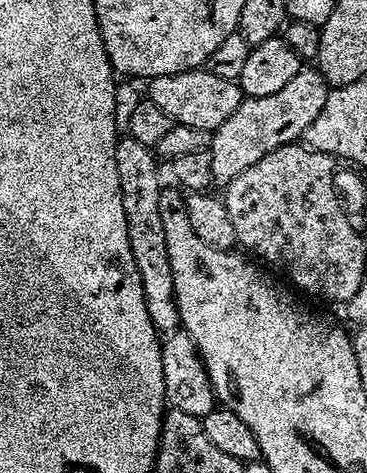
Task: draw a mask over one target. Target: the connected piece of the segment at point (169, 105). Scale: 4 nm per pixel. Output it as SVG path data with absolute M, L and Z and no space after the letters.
M207 69L163 75L151 80L147 87L147 98L152 99L154 105L158 105L158 109L163 109L171 117L173 124L213 133L240 108L240 104L246 98L237 80L214 77L214 73L210 73Z

